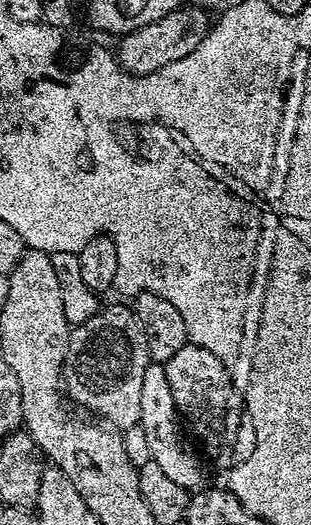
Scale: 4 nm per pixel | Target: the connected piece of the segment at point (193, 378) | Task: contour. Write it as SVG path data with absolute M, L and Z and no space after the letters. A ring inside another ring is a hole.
M191 341L178 349L178 353L174 353L174 357L170 357L163 366L179 417L187 430L192 435L196 434L195 442L202 448L207 462L221 469L242 465L242 461L254 453L254 421L230 377L228 367L222 365L210 349L202 349Z

